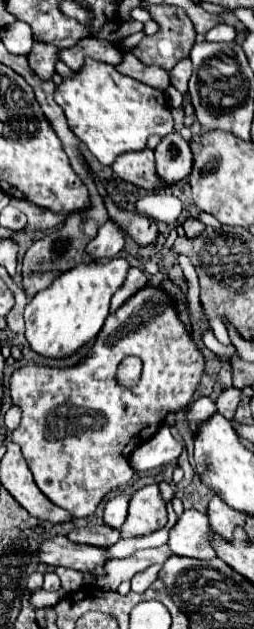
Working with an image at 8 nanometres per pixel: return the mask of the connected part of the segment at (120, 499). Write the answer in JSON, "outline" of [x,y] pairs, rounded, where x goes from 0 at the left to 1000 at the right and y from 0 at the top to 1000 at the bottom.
{"outline":[[[461,787],[461,790],[437,790],[413,803],[413,812],[406,812],[406,831],[429,835],[429,838],[453,838],[469,841],[500,822],[500,806],[508,806],[508,793],[516,787]]]}

